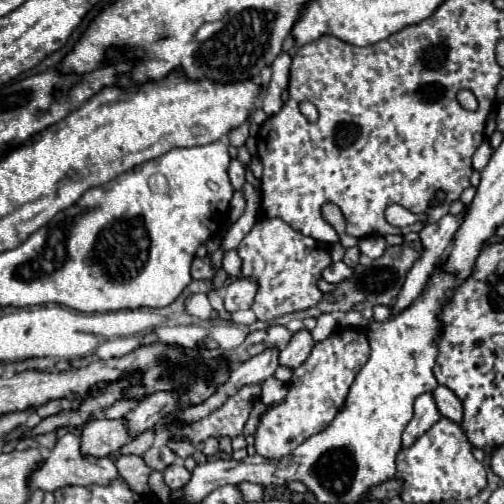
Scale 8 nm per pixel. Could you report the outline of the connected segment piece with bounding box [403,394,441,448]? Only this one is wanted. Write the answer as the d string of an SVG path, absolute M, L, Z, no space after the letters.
M421 394L415 400L413 420L403 430L403 448L411 448L419 436L423 436L441 418L431 394Z

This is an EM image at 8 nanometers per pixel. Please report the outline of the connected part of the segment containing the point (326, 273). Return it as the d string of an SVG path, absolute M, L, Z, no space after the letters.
M333 262L331 266L327 266L327 270L323 270L323 280L331 282L331 284L339 284L343 280L349 280L353 276L353 268L349 268L345 262Z

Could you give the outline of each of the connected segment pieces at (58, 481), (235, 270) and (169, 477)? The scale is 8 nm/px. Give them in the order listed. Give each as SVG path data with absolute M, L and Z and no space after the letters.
M65 434L57 440L55 448L51 450L49 458L43 460L43 464L39 468L35 468L31 472L29 478L29 486L31 488L41 488L43 492L53 492L57 488L63 486L89 486L89 484L107 484L111 480L119 478L117 468L113 464L113 460L109 458L97 458L97 456L85 456L81 454L79 448L79 438L75 434Z
M235 250L225 252L225 256L223 256L222 260L222 268L227 272L227 274L229 274L229 276L233 276L233 278L237 278L237 276L239 276L241 260L239 260L239 256L237 256L237 252L235 252Z
M181 462L171 464L163 476L165 476L165 482L171 486L171 490L179 490L179 488L187 486L187 482L191 480L191 472Z

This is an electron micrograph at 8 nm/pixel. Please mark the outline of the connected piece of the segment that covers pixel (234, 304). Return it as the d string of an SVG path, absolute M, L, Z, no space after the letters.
M237 278L231 282L231 286L227 286L227 312L233 314L235 310L247 310L255 298L257 292L257 284L249 278Z

